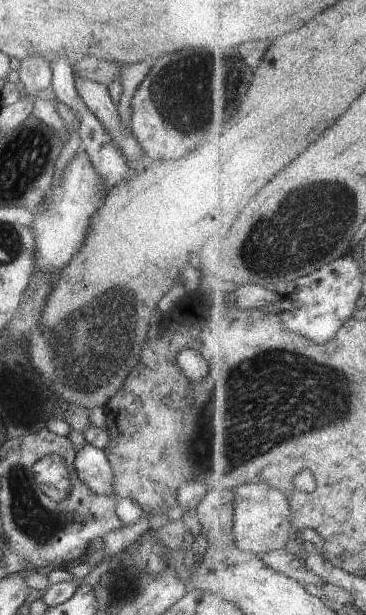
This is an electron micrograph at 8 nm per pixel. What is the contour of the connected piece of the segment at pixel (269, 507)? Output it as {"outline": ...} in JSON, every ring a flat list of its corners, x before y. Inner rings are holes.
{"outline":[[253,481,232,490,235,491,235,542,237,546,242,551,258,554,260,557,286,548,295,529,286,493,264,481]]}

